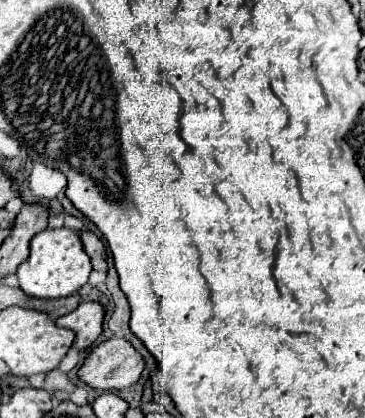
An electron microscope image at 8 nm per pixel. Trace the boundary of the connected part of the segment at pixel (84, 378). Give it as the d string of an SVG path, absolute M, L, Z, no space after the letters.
M109 338L97 344L79 368L79 380L95 390L123 390L141 378L143 356L125 340Z

